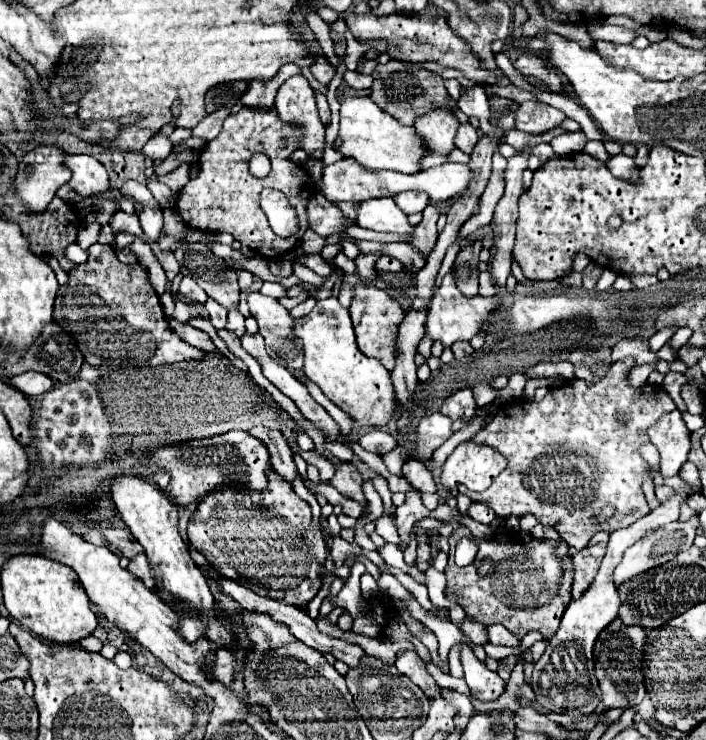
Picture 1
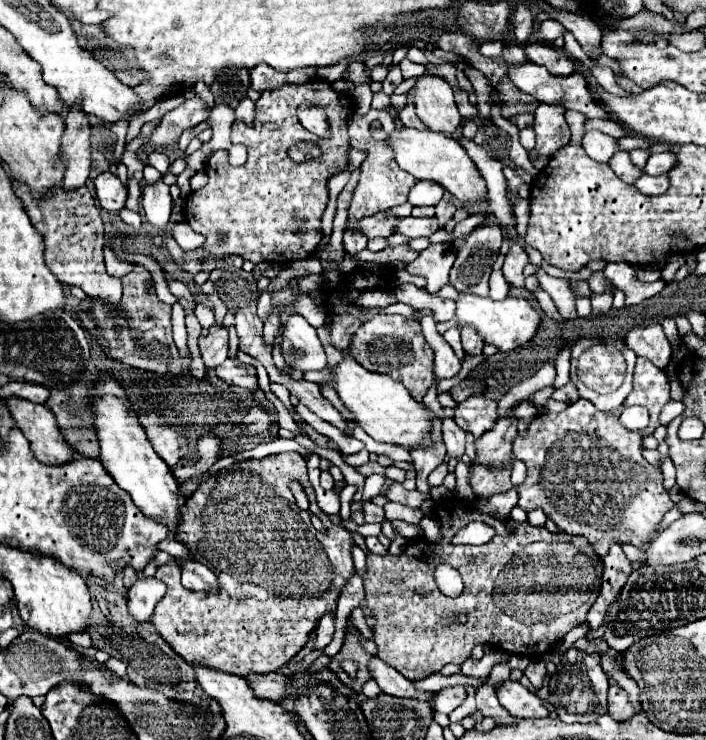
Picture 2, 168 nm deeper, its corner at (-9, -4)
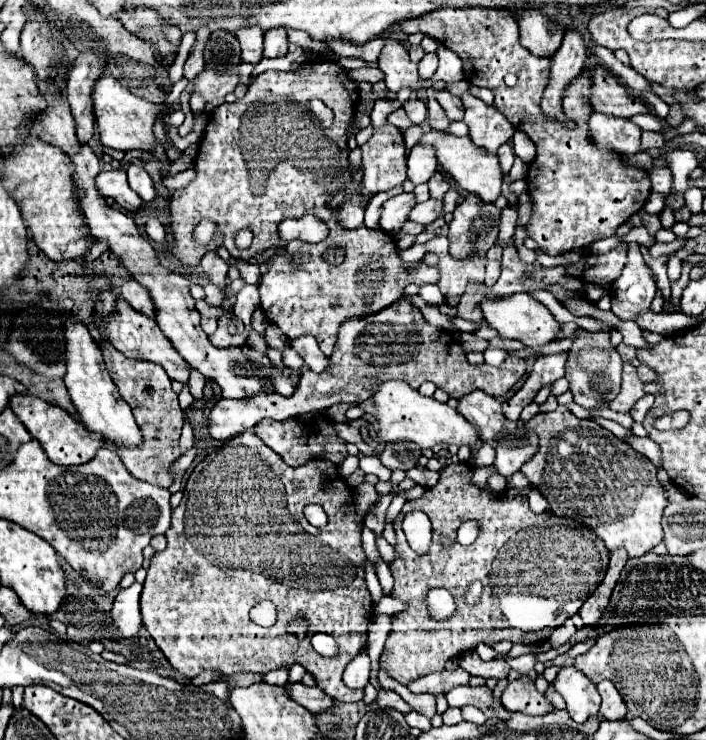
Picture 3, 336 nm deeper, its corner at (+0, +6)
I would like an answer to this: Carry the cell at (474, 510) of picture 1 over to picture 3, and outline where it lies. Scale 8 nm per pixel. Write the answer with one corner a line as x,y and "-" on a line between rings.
473,391
469,395
465,395
463,399
459,399
459,407
457,411
475,427
479,427
479,435
483,439
483,443
491,445
495,451
499,451
499,457
495,459
495,467
499,469
499,473
509,479
515,471
521,469
523,463
527,463
537,451
539,451
539,435
525,431
525,423
519,421
507,421
503,417
503,409
501,409
501,401
487,395
485,391

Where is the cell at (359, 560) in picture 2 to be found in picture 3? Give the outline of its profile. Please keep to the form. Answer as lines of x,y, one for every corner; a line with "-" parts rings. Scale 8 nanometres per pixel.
383,596
383,599
380,599
379,603
374,604
373,610
375,612
373,614
374,616
381,614
394,615
404,611
406,607
407,604
400,599
391,596

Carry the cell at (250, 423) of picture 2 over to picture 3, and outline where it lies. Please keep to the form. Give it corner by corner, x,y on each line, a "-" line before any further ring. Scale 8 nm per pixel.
401,297
399,301
395,301
395,305
389,305
387,309
375,315
345,321
339,329
339,339
331,355
331,367
316,374
304,366
301,371
301,383
291,397
283,397
279,393
261,393
247,401
219,399
207,417
207,431
211,439
229,441
245,429
251,429
265,417
283,421
287,417
297,417
309,411
329,409
335,403
361,403
371,397
371,381
401,379
415,389
421,383
431,381
455,399
465,397
467,393
477,389
493,397
501,397
525,373
527,363
517,357
507,357
499,367
491,367
487,363
483,363
481,367
471,365
465,357
465,351
459,349
459,343
455,341
453,333
429,325
423,319
421,311
411,303
411,299

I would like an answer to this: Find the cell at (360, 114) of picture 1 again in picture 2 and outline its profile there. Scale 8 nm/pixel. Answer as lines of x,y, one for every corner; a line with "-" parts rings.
398,127
384,141
392,145
398,167
414,175
418,181
434,181
460,201
486,199
486,183
476,165
472,163
472,159
468,157
468,153
464,151
464,147
456,139
448,139
446,135
440,135
430,129
420,131
410,127

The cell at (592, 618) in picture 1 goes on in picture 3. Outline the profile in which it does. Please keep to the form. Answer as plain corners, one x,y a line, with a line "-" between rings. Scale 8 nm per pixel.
565,667
553,681
555,689
567,701
567,713
575,723
583,723
589,717
597,717
601,697
591,681
575,667

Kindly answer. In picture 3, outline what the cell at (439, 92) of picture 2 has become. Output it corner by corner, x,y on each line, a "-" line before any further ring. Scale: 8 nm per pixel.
393,39
385,41
385,47
379,53
377,67
385,73
385,83
389,91
399,91
401,87
411,87
421,91
421,77
417,73
417,65
409,61
407,49

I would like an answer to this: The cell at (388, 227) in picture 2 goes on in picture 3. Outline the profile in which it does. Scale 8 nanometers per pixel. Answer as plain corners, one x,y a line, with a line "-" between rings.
401,193
401,195
389,199
381,209
383,211
381,213
381,221
379,221
381,229
385,229
391,235
399,233
403,223
409,219
407,213
411,213
415,203
417,203
417,199
415,199
413,193

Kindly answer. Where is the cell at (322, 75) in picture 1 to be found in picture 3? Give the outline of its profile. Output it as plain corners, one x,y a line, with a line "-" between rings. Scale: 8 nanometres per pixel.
363,67
363,69
355,69
355,71
349,71
351,77
355,81
369,81
369,83
377,83
377,81
383,81
383,73
377,69
377,67

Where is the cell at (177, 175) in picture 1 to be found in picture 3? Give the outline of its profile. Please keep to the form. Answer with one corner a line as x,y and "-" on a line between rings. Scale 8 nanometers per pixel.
129,165
127,167
127,177
129,177
129,185
133,191
139,193
139,197
149,203
155,199
155,189
153,189
153,181
149,177
149,173
139,167
139,165

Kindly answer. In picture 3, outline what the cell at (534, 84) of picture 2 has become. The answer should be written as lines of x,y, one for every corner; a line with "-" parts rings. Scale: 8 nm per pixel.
591,67
593,75
593,93
591,93
591,105
595,111
615,117
631,119
639,113
649,113
647,103
641,97
635,97
629,93
611,71
605,67

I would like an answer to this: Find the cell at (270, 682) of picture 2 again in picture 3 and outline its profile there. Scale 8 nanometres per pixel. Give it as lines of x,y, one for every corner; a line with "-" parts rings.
287,683
285,689
297,703
301,703
311,713
325,713
335,705
333,699
319,687
307,687
303,683

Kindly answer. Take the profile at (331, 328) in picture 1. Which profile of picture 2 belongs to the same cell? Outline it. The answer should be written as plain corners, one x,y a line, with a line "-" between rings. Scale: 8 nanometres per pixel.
350,349
342,351
342,361
333,369
329,366
320,371
306,373
306,379
320,383
322,387
331,385
338,393
344,407
356,415
356,423
376,441
394,443
402,447
428,447
428,427
430,415
422,407
422,403
414,401
412,395
402,387
402,383
394,381
390,375
380,375
366,371
350,353

